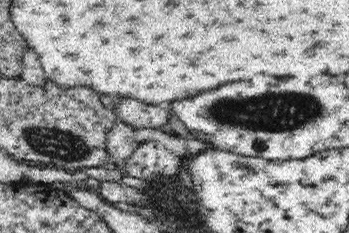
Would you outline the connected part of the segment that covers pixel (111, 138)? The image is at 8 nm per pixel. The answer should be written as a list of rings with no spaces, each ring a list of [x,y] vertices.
[[[122,119],[112,124],[107,131],[106,142],[108,142],[111,160],[116,162],[120,169],[122,169],[123,159],[127,158],[139,144],[134,133],[136,133],[136,128]]]

